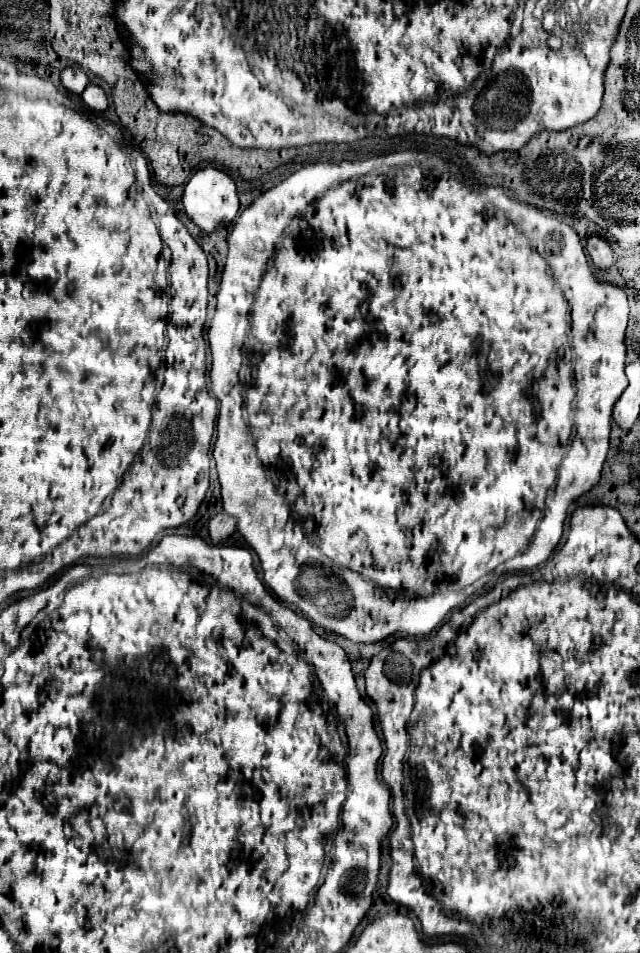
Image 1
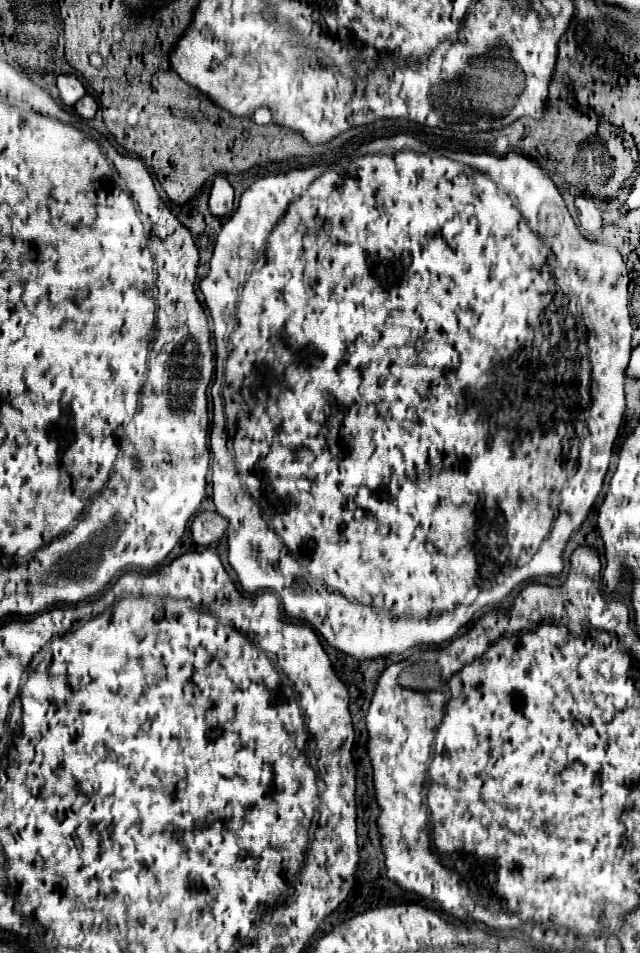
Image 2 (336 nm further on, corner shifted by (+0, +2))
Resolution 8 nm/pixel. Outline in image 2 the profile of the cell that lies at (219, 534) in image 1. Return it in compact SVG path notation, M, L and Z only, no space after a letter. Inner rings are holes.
M201 512L195 516L191 524L193 540L201 546L209 546L217 540L221 540L227 532L227 520L219 516L217 512Z

